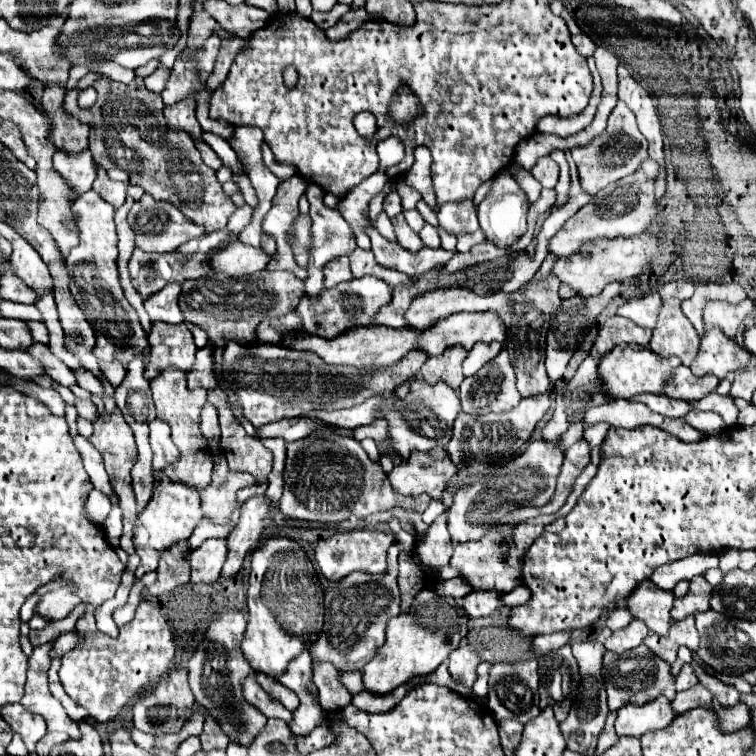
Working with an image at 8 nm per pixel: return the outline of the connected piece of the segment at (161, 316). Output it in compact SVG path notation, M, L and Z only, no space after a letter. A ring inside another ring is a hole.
M166 284L160 292L150 296L150 300L144 302L146 312L150 314L150 320L162 320L170 324L184 322L184 316L178 308L178 294L180 294L180 284Z

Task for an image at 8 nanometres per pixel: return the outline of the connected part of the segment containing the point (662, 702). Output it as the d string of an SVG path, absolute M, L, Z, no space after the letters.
M658 696L654 702L644 706L626 704L618 710L616 718L616 732L618 736L636 736L640 738L646 732L662 730L676 718L670 700L666 696Z

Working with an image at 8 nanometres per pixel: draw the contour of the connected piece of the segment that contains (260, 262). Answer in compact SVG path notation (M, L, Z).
M242 242L228 244L222 252L216 252L206 260L206 264L212 268L212 272L222 272L226 276L242 276L242 274L254 274L264 270L266 262L270 260L268 254L262 250L256 250L252 246L244 246Z

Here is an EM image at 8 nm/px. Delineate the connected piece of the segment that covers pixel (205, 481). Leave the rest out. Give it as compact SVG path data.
M166 368L158 378L154 378L150 382L150 390L152 390L152 396L154 396L154 404L156 404L156 414L158 414L160 420L164 420L172 428L172 440L180 450L180 458L176 464L178 464L177 467L182 467L177 468L181 473L174 473L176 466L174 464L164 469L166 476L169 480L182 481L187 486L199 492L202 491L202 486L208 486L211 483L213 471L210 448L208 448L206 438L202 436L202 432L198 428L198 416L200 416L200 412L206 404L206 390L204 388L188 390L186 388L186 374L180 368Z

